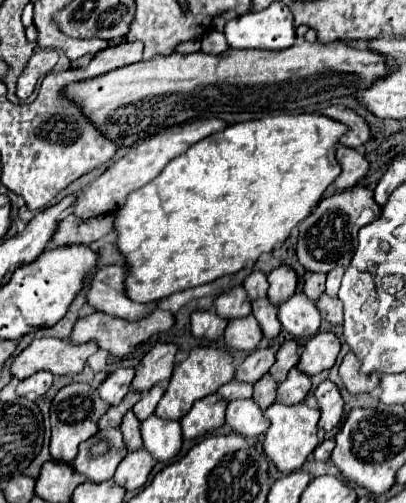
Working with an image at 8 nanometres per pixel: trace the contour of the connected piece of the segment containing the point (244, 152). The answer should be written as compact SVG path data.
M307 113L269 115L269 117L263 117L257 121L237 123L237 125L231 125L231 127L219 131L219 133L213 133L213 135L205 137L203 141L191 145L183 155L171 159L153 181L149 181L141 189L129 193L125 205L115 211L115 221L113 221L113 227L117 231L115 245L117 245L119 253L125 257L125 267L127 267L125 293L127 293L127 297L131 297L131 301L137 301L137 303L153 303L153 301L165 299L171 293L185 291L185 289L191 289L197 285L205 285L205 283L211 283L223 275L237 273L247 261L257 261L257 257L261 253L269 253L277 243L283 243L289 237L291 229L297 227L299 221L311 213L311 207L315 207L321 201L325 189L339 175L339 163L335 159L335 145L345 131L347 131L345 125L341 125L329 117L323 117L323 115L307 115Z

